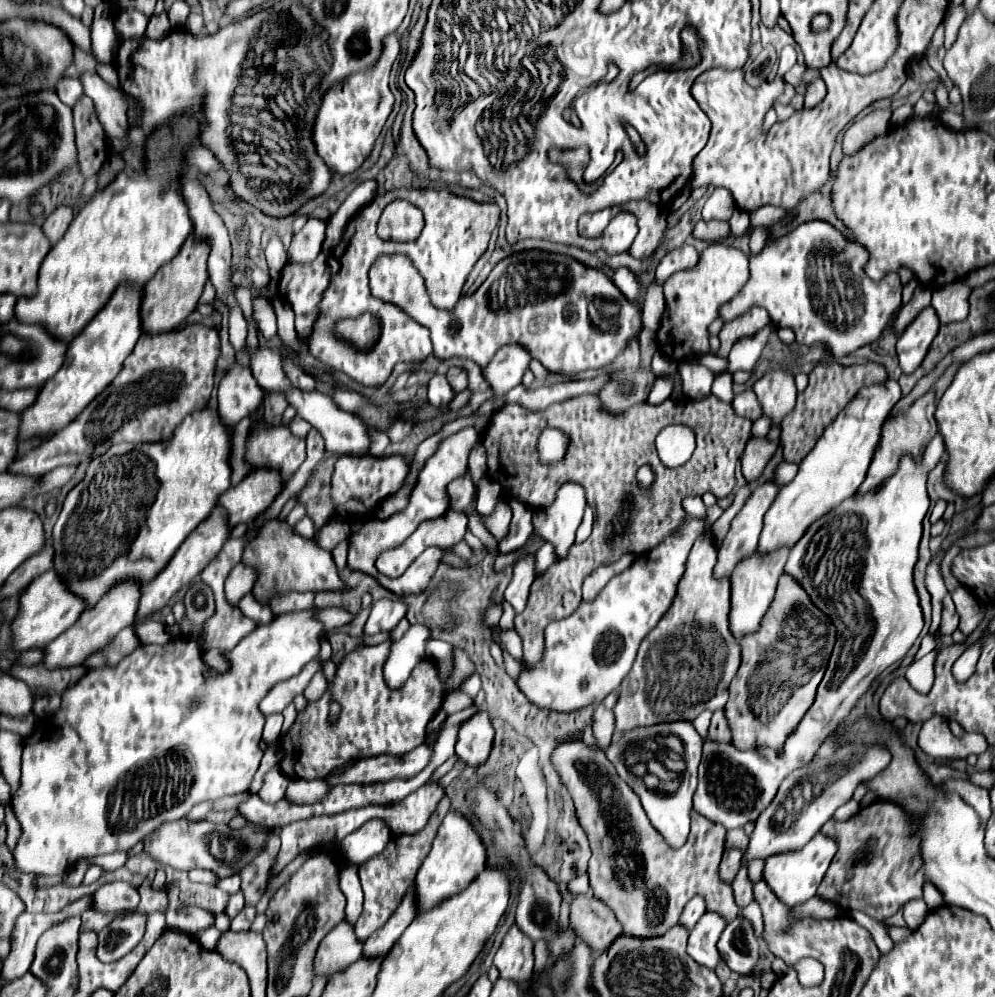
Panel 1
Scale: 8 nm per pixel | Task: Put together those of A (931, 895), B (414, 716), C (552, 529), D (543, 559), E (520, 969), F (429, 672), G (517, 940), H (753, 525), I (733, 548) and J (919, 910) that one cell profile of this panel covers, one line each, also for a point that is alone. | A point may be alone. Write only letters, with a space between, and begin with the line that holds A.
A
B F
C
D
E G
H I
J

